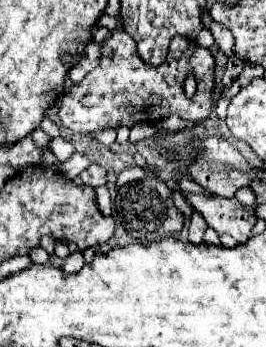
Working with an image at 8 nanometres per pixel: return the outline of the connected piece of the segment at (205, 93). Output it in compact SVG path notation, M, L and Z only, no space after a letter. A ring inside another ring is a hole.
M117 29L107 41L103 41L99 65L89 71L81 83L75 83L65 91L57 105L57 117L63 127L81 135L91 135L105 127L117 127L119 123L127 127L133 127L135 123L155 123L171 113L179 113L185 121L203 121L213 107L213 65L215 61L209 49L199 47L181 35L173 37L165 63L149 65L139 57L133 37L123 29ZM189 71L197 77L197 93L191 99L183 93L183 79Z

